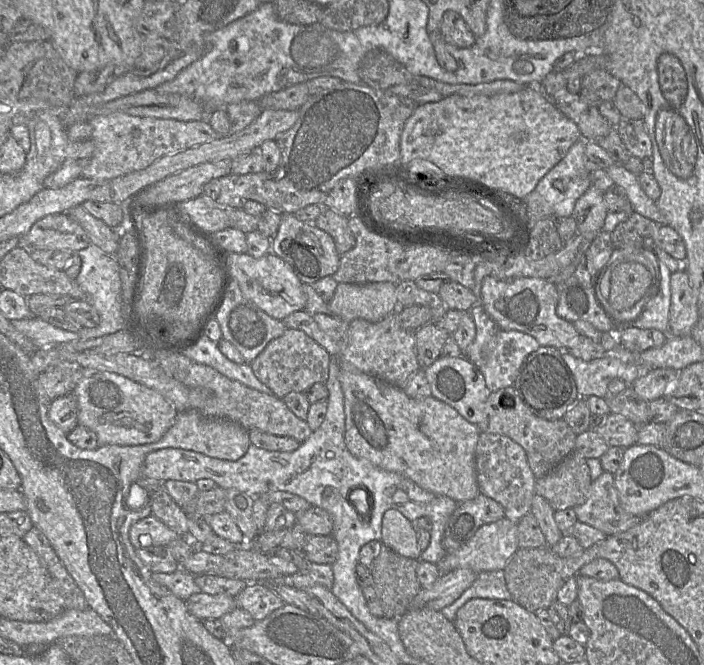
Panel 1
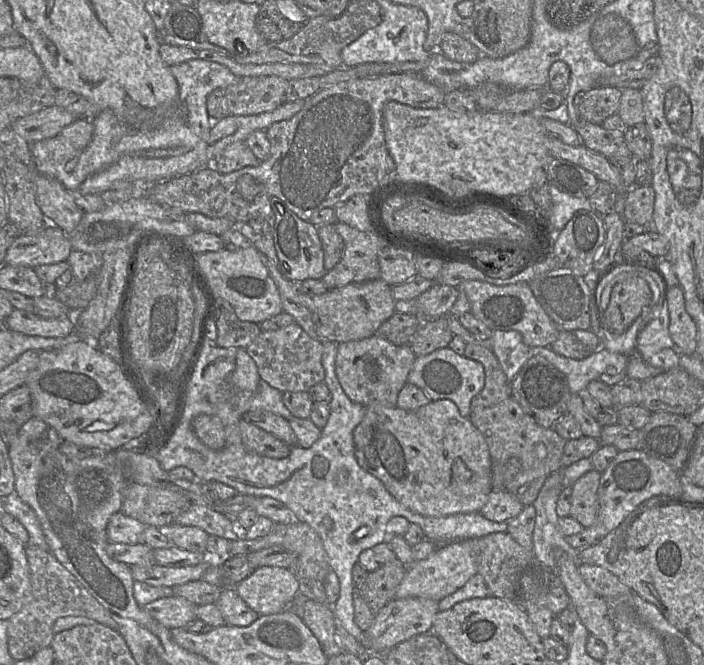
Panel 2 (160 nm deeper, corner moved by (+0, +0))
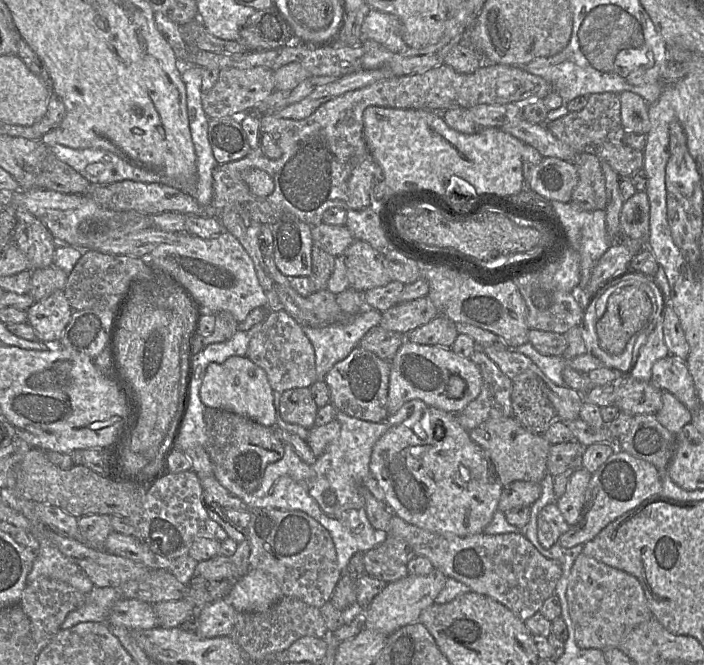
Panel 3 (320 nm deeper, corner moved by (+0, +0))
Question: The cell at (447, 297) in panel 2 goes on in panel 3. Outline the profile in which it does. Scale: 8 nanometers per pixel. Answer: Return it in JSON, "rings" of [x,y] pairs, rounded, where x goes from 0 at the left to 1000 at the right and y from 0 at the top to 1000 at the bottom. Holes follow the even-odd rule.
{"rings":[[[608,445],[565,456],[541,471],[540,490],[548,496],[580,502],[609,486],[622,468]]]}

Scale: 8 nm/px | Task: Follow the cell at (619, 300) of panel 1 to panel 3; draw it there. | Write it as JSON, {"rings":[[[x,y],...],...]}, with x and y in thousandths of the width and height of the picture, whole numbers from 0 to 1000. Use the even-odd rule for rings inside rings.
{"rings":[[[901,430],[876,435],[864,450],[859,472],[847,486],[852,523],[871,535],[881,534],[895,508],[915,499],[928,478],[926,454],[915,436]]]}

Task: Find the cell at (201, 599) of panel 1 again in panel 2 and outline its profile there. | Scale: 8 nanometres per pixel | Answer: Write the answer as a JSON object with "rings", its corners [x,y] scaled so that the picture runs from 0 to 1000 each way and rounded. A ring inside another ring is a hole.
{"rings":[[[243,896],[210,907],[205,916],[232,941],[247,946],[261,944],[280,931],[280,911],[261,898]]]}

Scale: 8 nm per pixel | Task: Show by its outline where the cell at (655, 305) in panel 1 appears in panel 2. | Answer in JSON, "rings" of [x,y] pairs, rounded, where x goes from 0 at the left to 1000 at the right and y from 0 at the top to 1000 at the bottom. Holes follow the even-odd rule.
{"rings":[[[945,442],[946,451],[942,457],[936,472],[916,490],[909,495],[905,508],[903,532],[912,540],[922,540],[940,525],[956,523],[957,514],[950,502],[950,469],[947,456],[947,442]]]}

